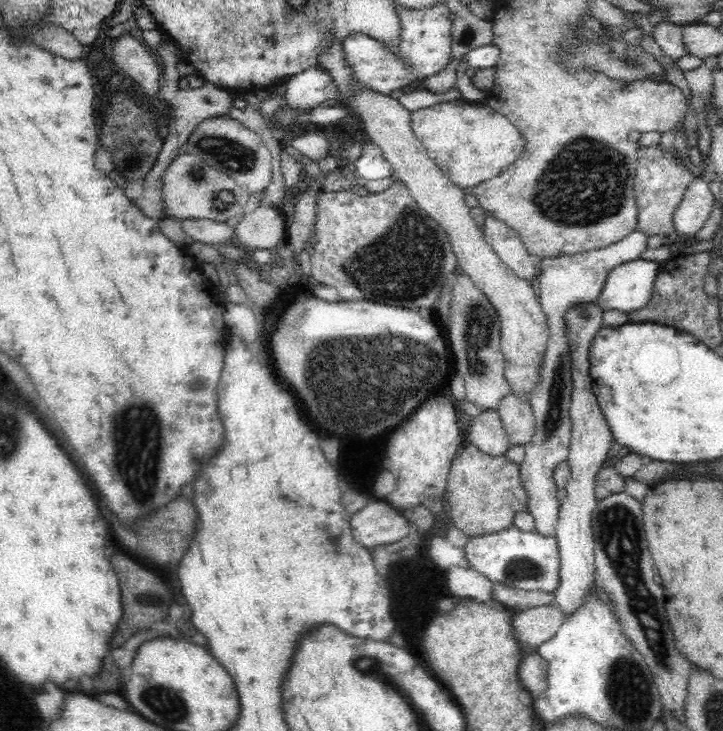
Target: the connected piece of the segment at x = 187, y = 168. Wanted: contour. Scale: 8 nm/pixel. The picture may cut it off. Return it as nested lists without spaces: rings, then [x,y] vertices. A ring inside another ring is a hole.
[[[183,153],[176,157],[176,160],[169,164],[164,172],[162,196],[165,213],[169,217],[180,221],[210,219],[226,222],[241,212],[248,200],[248,191],[240,188],[224,172],[204,165],[200,157]],[[235,190],[238,191],[238,200],[233,193]]]

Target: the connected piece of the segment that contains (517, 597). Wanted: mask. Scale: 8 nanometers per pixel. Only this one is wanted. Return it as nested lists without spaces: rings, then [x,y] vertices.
[[[495,582],[492,583],[492,587],[494,600],[502,603],[509,610],[520,612],[538,606],[557,606],[556,597],[552,593],[516,591]]]

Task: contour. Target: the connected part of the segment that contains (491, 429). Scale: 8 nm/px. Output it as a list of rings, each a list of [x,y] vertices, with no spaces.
[[[498,405],[471,418],[467,433],[468,442],[490,456],[502,456],[511,446],[498,412]]]

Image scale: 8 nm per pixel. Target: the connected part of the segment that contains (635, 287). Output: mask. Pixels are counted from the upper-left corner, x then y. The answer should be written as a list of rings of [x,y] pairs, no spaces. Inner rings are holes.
[[[642,258],[612,268],[596,300],[600,308],[619,312],[645,308],[652,298],[659,268],[656,261]]]

